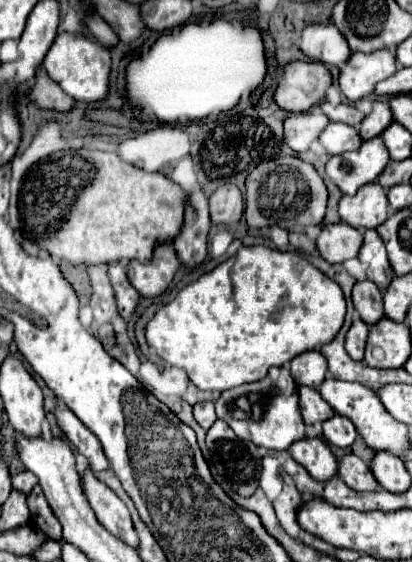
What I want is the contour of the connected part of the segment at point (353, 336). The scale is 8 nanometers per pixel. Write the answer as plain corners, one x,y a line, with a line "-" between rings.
354,320
348,334
346,334
346,352
354,358
354,360
362,360
364,358
364,344
368,338
368,324
364,324
364,320

